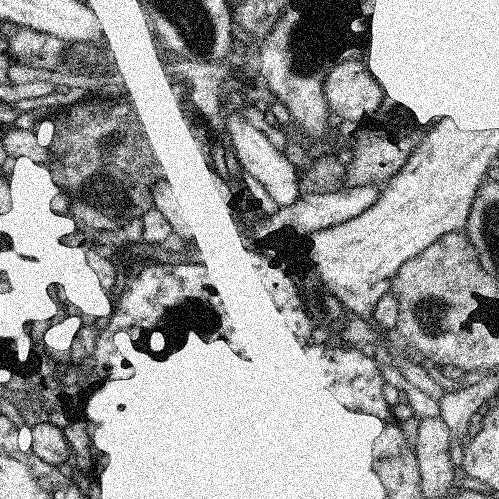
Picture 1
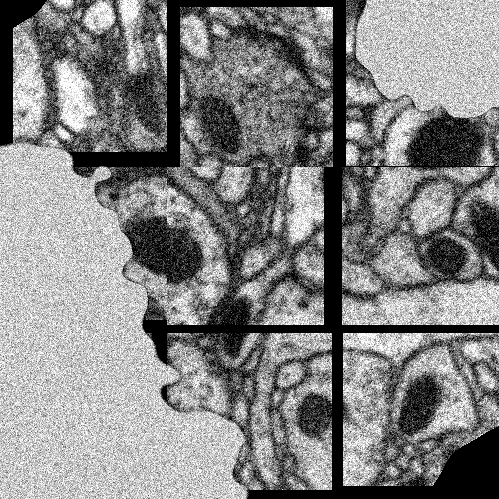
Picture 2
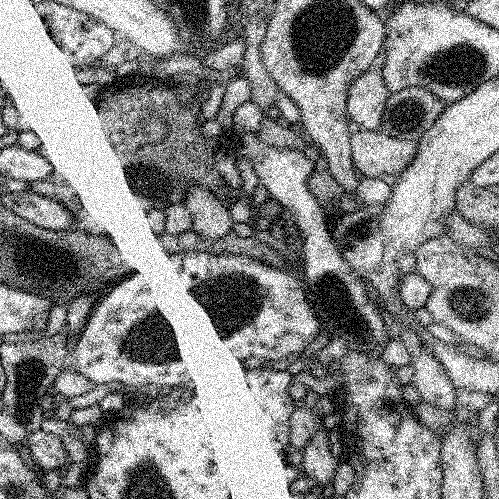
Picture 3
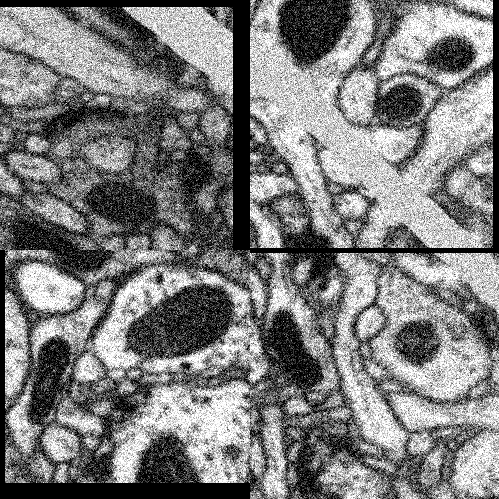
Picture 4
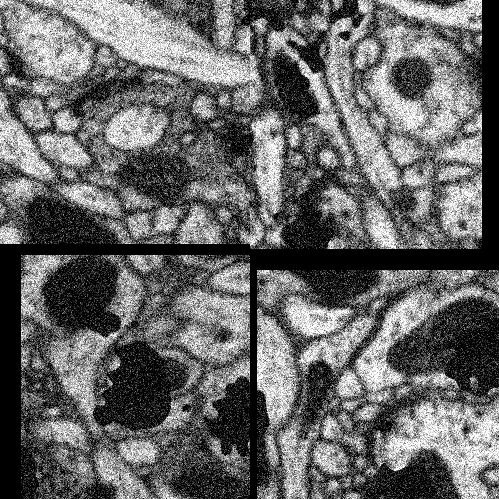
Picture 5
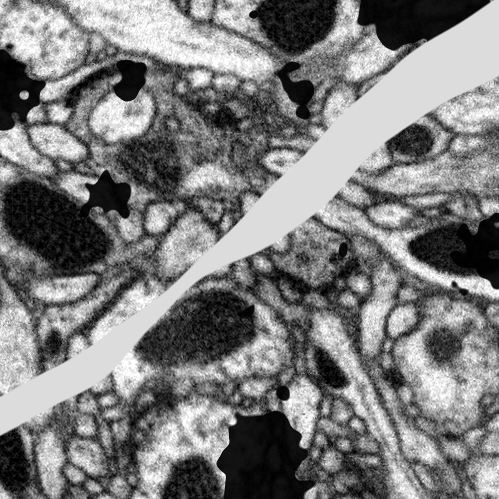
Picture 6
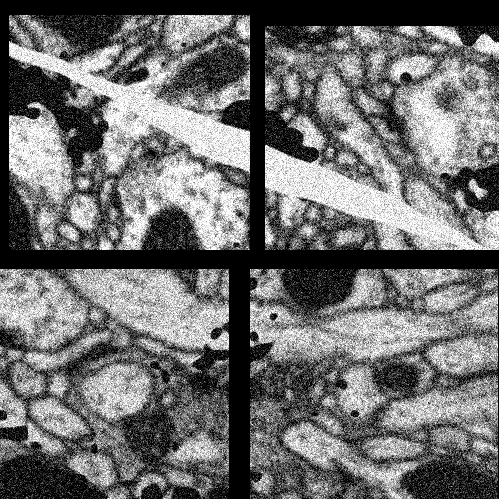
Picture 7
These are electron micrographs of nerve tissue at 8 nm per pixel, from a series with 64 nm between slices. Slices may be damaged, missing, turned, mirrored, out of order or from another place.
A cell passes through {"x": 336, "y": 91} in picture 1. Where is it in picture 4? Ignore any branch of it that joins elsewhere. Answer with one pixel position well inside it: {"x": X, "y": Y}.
{"x": 357, "y": 99}

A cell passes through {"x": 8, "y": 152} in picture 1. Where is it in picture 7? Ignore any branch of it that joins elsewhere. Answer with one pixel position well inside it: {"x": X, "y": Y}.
{"x": 52, "y": 415}

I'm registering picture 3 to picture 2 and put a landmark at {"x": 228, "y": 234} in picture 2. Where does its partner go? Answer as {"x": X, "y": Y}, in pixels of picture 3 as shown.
{"x": 248, "y": 247}

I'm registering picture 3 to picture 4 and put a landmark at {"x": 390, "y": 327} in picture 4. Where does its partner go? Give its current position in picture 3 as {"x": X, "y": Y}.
{"x": 442, "y": 291}

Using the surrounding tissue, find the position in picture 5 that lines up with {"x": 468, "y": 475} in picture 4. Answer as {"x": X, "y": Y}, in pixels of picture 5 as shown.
{"x": 459, "y": 212}

